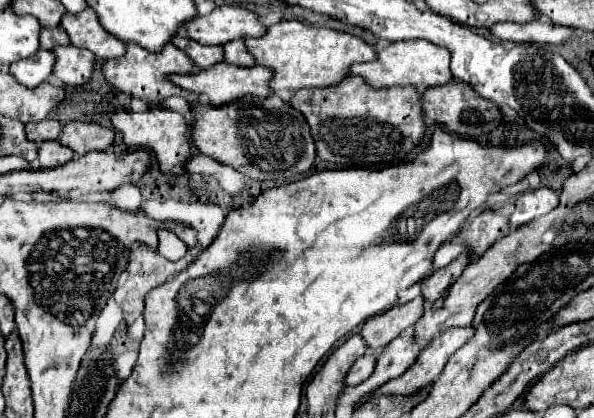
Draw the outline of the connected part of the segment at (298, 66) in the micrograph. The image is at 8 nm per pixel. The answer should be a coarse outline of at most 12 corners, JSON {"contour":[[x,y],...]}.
{"contour":[[297,20],[245,38],[275,92],[335,88],[377,50]]}

